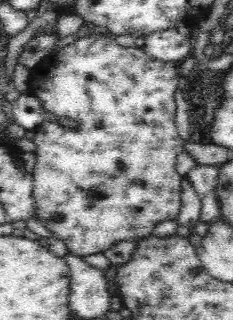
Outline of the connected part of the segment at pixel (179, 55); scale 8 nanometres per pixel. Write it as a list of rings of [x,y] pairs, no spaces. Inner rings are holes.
[[[167,29],[148,34],[142,40],[144,52],[155,60],[180,63],[191,58],[190,36],[181,35],[177,29]]]

